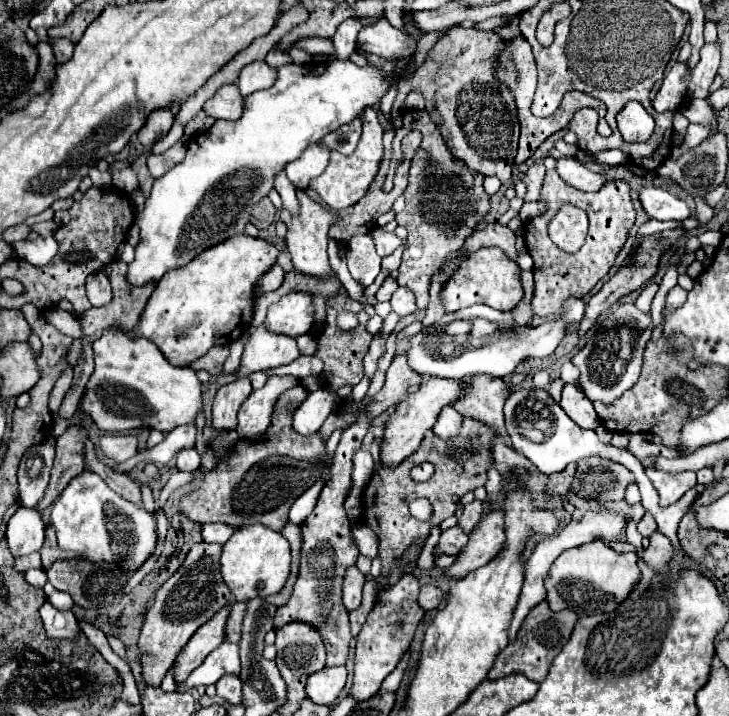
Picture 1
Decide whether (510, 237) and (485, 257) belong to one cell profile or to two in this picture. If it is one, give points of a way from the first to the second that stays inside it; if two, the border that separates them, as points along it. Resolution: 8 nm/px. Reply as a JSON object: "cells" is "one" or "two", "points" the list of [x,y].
{"cells":"two","points":[[459,262],[463,262],[470,254],[477,252],[480,248],[500,248],[500,250],[506,253],[506,256],[515,260]]}

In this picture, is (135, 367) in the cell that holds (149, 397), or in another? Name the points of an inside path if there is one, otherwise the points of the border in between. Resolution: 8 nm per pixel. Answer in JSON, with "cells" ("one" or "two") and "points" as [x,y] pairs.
{"cells":"one","points":[[136,384]]}

